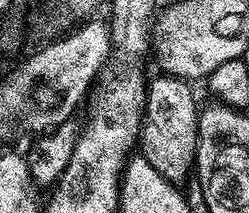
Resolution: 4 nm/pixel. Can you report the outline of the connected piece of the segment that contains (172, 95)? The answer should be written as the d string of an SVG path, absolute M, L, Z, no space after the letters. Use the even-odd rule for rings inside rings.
M158 74L158 79L150 78L145 89L145 110L141 116L141 137L139 140L140 154L161 176L170 181L178 181L185 174L190 174L191 165L197 162L197 116L199 102L186 80L173 74Z

